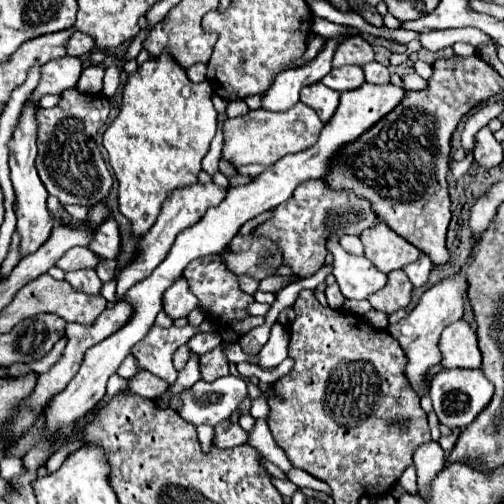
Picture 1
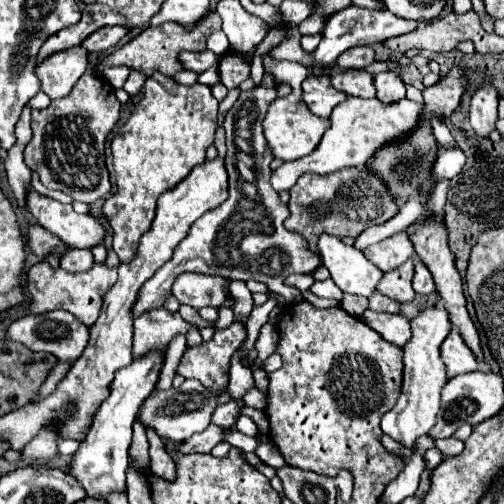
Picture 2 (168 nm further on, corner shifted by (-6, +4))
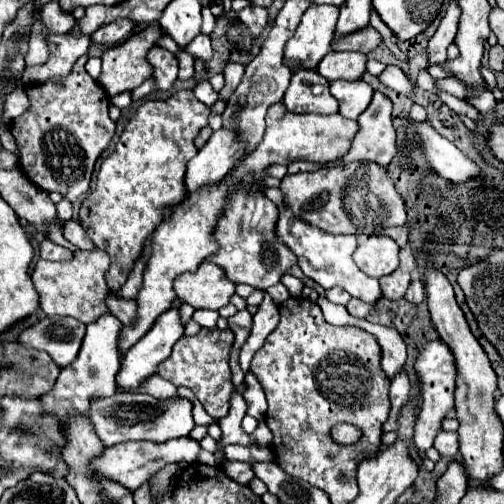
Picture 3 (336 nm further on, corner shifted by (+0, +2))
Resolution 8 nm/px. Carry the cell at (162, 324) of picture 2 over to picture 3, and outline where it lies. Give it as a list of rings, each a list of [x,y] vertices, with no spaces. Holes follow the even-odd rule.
[[[109,293],[107,297],[105,297],[105,303],[107,303],[107,307],[109,307],[109,311],[125,325],[129,325],[131,321],[133,321],[133,317],[135,317],[135,311],[137,311],[137,303],[133,301],[133,299],[123,299],[123,297],[117,297],[117,295],[113,295],[113,293]]]

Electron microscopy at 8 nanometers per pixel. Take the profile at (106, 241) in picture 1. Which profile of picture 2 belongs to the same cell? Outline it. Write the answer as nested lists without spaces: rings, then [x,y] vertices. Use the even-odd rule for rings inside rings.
[[[33,189],[27,195],[27,207],[39,225],[61,237],[71,247],[91,249],[103,243],[107,237],[107,229],[99,217],[93,217],[91,213],[79,215],[71,205],[43,197]]]

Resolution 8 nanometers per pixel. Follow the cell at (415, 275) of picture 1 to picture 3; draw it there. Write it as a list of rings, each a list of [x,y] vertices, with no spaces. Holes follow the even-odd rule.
[[[419,279],[411,281],[411,285],[409,285],[407,293],[405,293],[405,299],[409,303],[413,303],[413,305],[419,305],[425,299],[425,287],[423,287],[423,283]]]

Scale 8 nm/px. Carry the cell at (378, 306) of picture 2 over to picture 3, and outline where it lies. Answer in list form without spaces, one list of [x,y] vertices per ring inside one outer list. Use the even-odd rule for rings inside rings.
[[[351,299],[345,307],[347,307],[349,315],[353,315],[353,317],[361,317],[361,319],[373,311],[371,305],[365,305],[363,301],[357,301],[357,299]]]

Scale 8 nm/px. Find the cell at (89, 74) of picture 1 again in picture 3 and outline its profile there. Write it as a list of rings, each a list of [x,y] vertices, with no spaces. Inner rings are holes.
[[[147,27],[137,35],[131,35],[121,45],[105,49],[101,55],[103,67],[97,81],[109,97],[133,91],[151,77],[153,69],[145,65],[145,53],[155,45],[159,37],[163,37],[159,27]]]

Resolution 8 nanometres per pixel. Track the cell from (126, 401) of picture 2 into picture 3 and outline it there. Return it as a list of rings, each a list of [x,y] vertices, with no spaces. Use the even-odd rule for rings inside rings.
[[[167,309],[161,313],[151,331],[127,351],[121,371],[117,373],[117,385],[127,389],[139,387],[149,375],[157,373],[157,365],[171,355],[173,345],[183,333],[185,325],[179,317],[179,309]]]

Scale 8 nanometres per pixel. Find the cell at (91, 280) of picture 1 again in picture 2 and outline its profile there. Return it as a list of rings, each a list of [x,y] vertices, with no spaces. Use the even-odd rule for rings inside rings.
[[[71,249],[67,255],[63,255],[63,259],[59,263],[61,263],[61,269],[65,269],[65,271],[83,273],[83,271],[89,271],[95,265],[95,259],[93,259],[91,251]]]

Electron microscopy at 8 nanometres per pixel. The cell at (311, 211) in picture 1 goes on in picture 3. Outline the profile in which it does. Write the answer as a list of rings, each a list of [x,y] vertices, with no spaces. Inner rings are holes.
[[[353,161],[349,165],[287,175],[281,181],[281,193],[285,197],[285,205],[289,205],[297,217],[333,235],[371,235],[407,221],[405,201],[397,193],[393,179],[381,165],[373,161]]]

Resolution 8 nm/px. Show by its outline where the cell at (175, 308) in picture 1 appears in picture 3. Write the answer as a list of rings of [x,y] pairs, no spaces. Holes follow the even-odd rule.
[[[203,261],[195,273],[183,273],[177,277],[175,291],[179,299],[195,309],[221,309],[235,293],[235,283],[227,279],[219,265]]]

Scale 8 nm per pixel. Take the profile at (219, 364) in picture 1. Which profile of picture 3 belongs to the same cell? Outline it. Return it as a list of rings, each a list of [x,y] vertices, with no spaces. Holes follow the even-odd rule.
[[[201,329],[193,337],[183,335],[173,347],[171,357],[159,363],[157,373],[177,387],[179,385],[189,387],[213,419],[223,419],[229,413],[229,399],[233,393],[233,381],[231,381],[231,369],[229,369],[229,355],[231,355],[233,341],[235,337],[229,329],[225,331]]]

